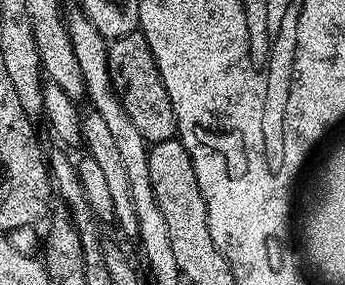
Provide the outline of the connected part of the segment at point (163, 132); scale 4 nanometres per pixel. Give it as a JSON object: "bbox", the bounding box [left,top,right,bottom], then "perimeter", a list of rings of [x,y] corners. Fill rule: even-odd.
{"bbox":[108,31,177,145],"perimeter":[[[131,31],[113,40],[108,46],[108,66],[110,83],[122,107],[126,107],[126,115],[130,115],[130,123],[138,127],[142,139],[152,145],[173,140],[177,136],[174,107],[170,103],[166,83],[162,83],[162,75],[158,71],[154,51],[150,51],[150,43],[146,43],[143,33]]]}

